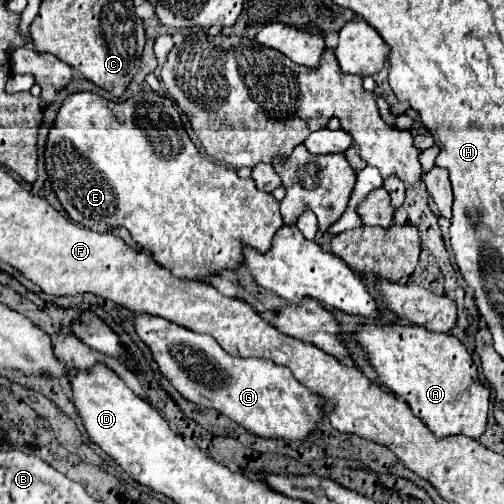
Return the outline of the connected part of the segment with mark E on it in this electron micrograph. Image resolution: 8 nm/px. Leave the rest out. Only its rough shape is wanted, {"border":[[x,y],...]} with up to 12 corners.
{"border":[[76,91],[44,161],[84,227],[126,227],[176,277],[284,225],[198,153],[174,101]]}

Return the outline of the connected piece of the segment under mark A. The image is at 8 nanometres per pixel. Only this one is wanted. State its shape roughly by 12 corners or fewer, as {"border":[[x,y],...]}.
{"border":[[418,325],[352,339],[436,437],[478,439],[490,389],[466,347]]}

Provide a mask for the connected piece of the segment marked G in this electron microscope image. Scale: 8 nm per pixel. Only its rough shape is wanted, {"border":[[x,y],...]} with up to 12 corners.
{"border":[[156,315],[136,333],[188,401],[296,441],[324,401],[288,367],[236,359]]}

